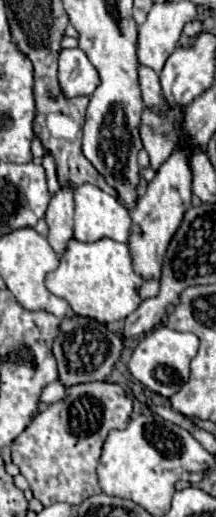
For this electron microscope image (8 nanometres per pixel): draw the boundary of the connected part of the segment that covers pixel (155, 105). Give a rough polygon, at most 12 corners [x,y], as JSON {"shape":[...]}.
{"shape":[[152,68],[138,70],[144,104],[160,112],[162,96]]}

